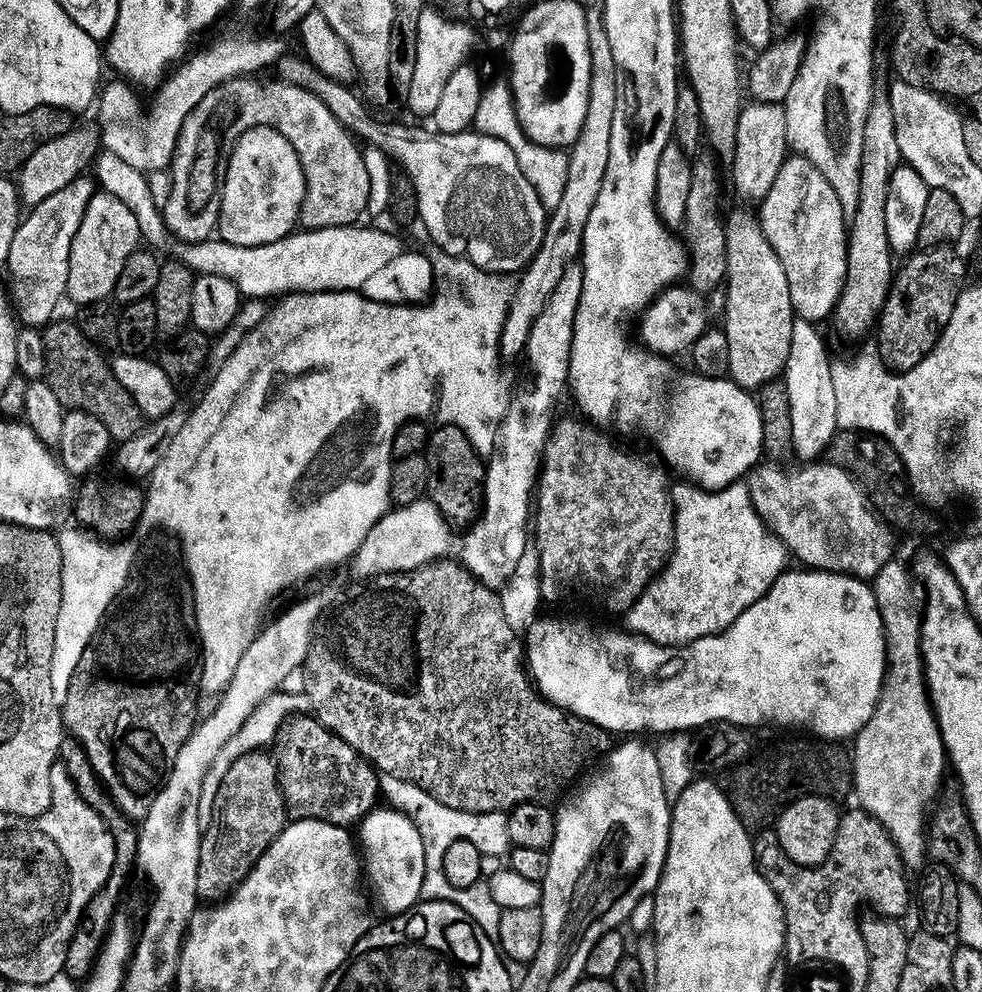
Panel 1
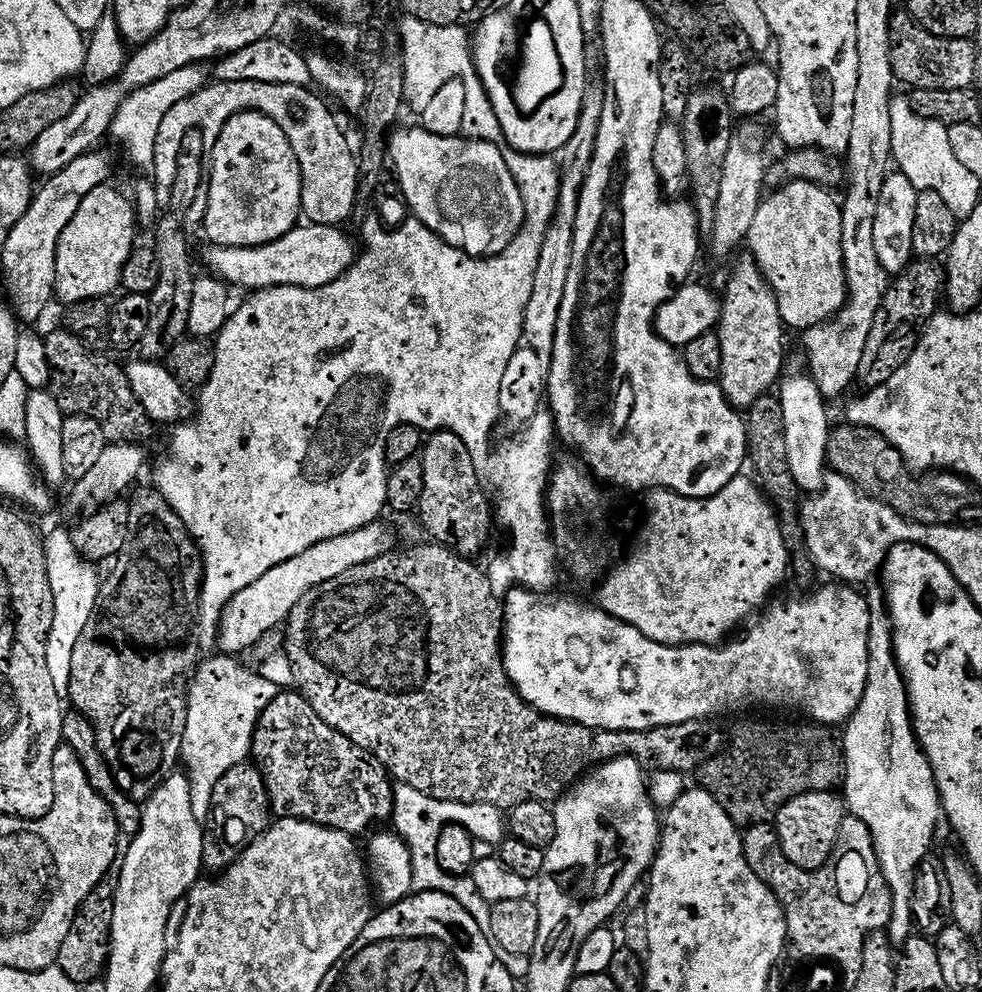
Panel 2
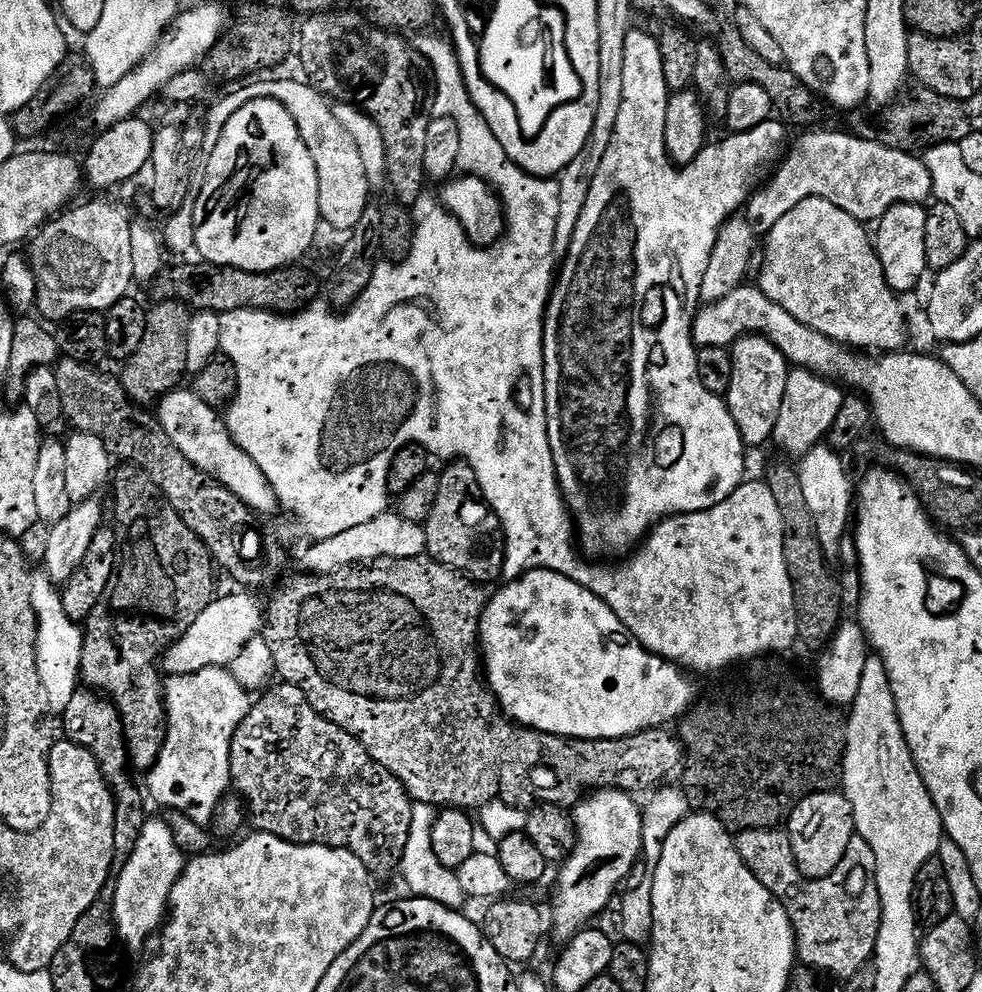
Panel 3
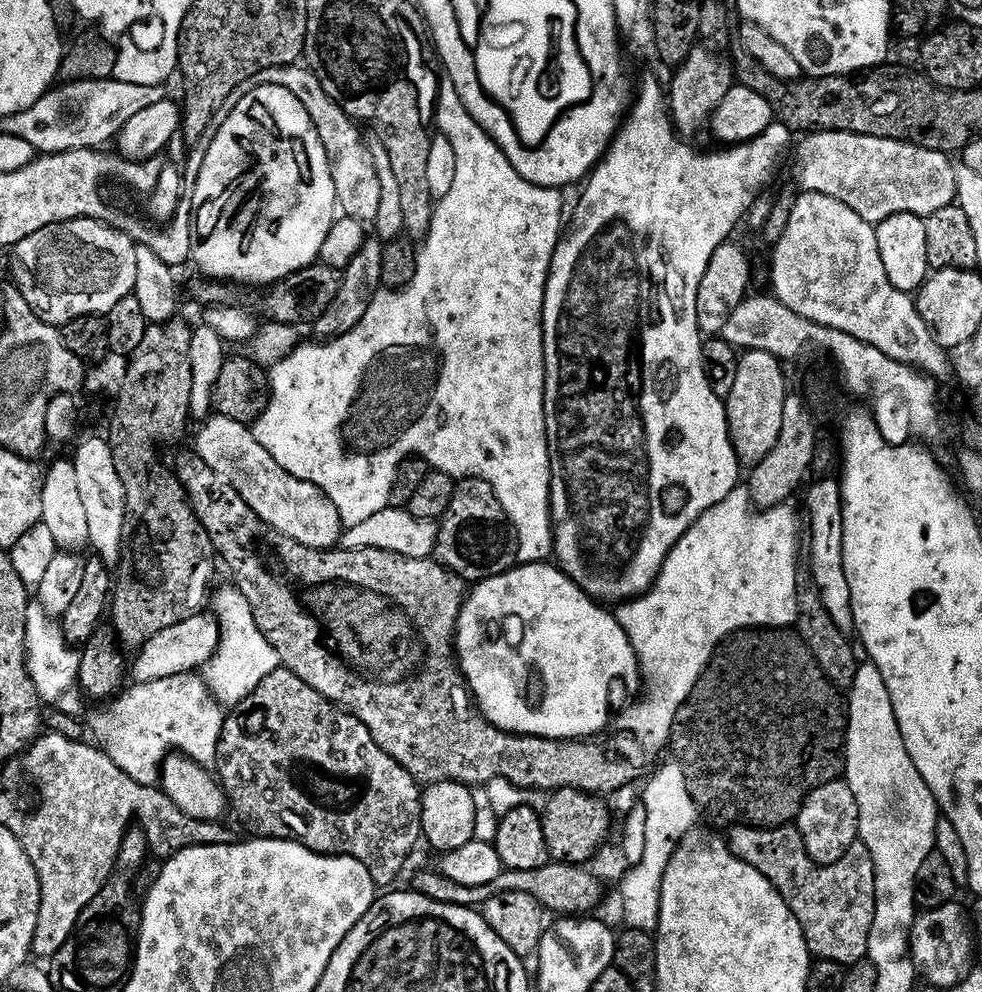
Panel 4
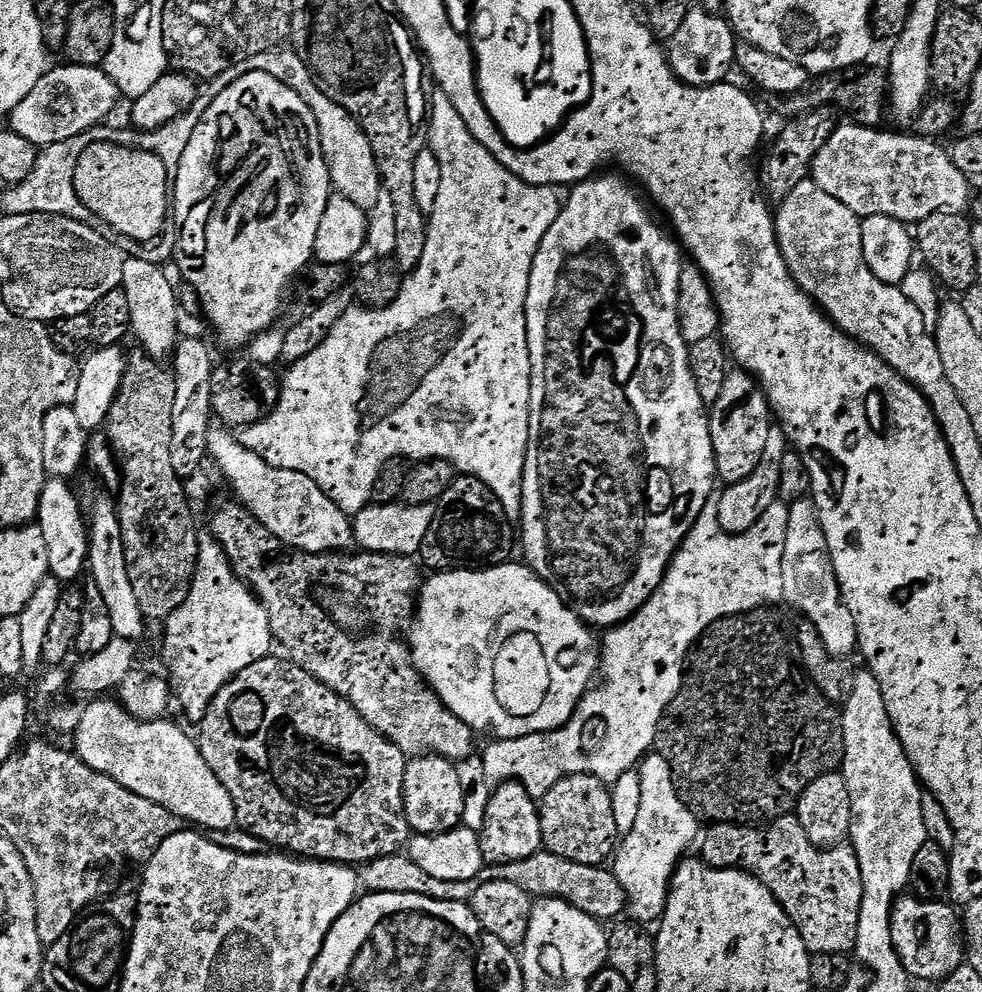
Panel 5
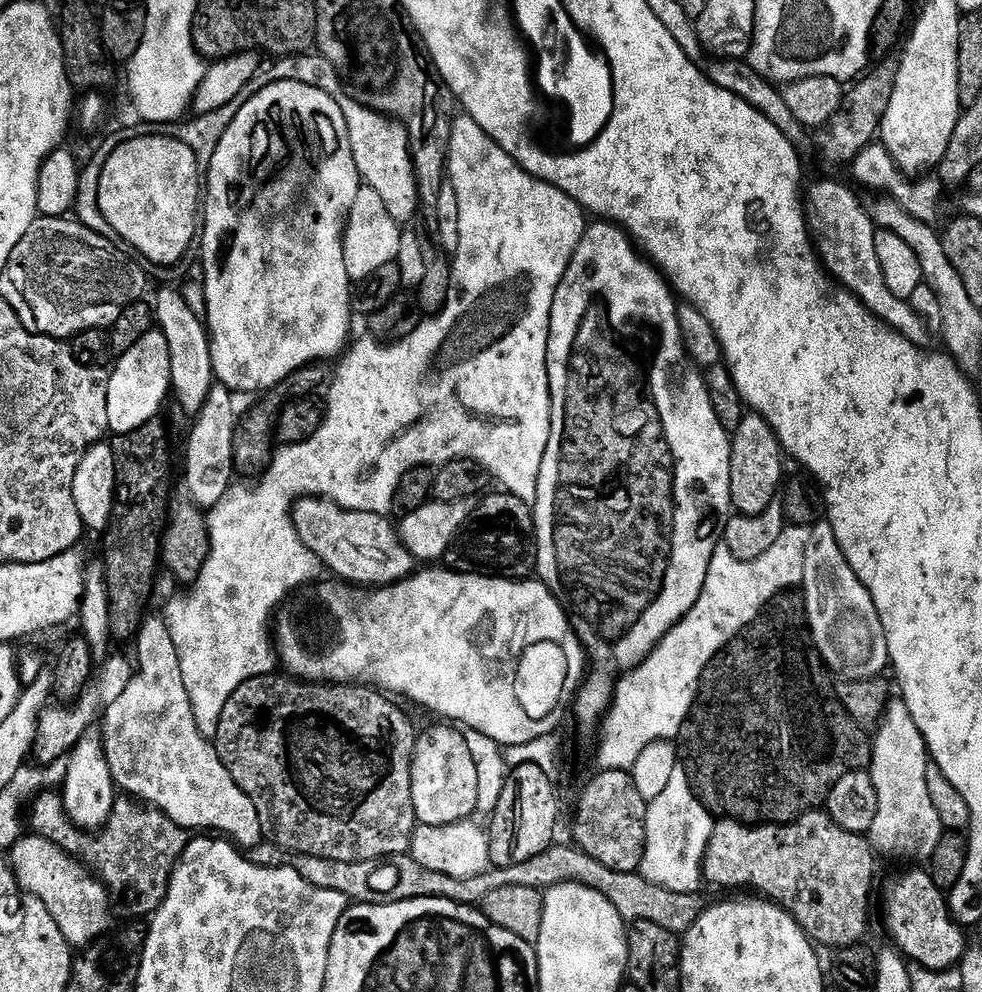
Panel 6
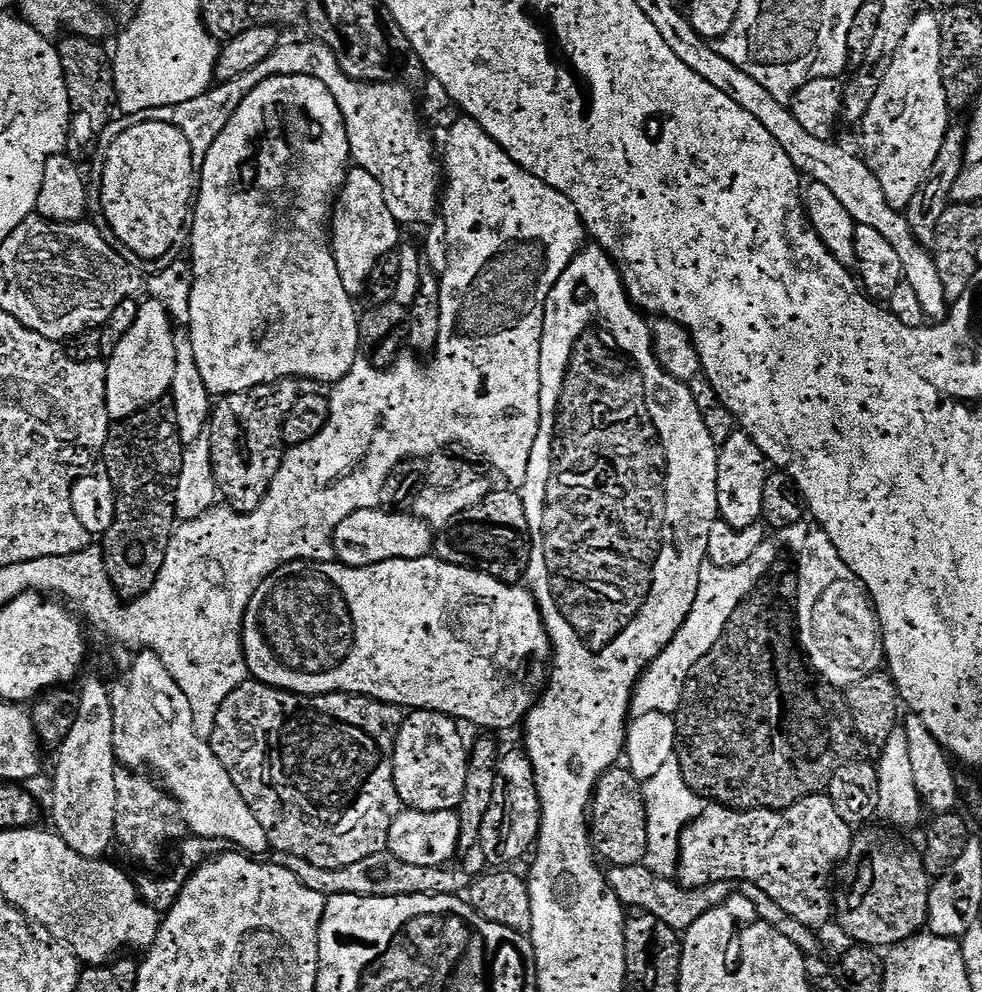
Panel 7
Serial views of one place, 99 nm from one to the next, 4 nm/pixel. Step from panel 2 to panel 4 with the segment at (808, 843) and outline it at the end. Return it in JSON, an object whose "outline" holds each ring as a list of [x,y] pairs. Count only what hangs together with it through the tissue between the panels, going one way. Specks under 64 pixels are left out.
{"outline":[[[843,779],[829,780],[826,786],[814,790],[804,800],[798,817],[798,827],[809,858],[818,865],[836,864],[849,855],[848,847],[857,843],[860,834],[860,811],[854,790]]]}

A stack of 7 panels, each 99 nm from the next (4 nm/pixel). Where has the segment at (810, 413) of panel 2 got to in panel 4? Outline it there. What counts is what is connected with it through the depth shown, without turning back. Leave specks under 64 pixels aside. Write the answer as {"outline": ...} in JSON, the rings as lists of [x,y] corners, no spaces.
{"outline":[[[820,478],[808,492],[808,508],[812,511],[812,557],[808,564],[812,567],[812,580],[816,583],[815,591],[823,602],[830,616],[845,633],[851,633],[852,599],[850,582],[846,582],[846,570],[842,558],[842,538],[844,537],[844,493],[842,484],[836,478]]]}

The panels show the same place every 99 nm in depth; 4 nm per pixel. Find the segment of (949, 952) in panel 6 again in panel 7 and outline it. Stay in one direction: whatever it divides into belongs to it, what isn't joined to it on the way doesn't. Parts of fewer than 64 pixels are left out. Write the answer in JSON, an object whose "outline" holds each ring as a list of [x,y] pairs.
{"outline":[[[868,826],[853,835],[852,846],[846,853],[843,868],[844,893],[835,897],[834,912],[838,920],[840,916],[841,930],[852,939],[852,942],[860,946],[869,946],[874,950],[880,950],[876,948],[884,950],[917,935],[925,927],[928,918],[930,877],[924,868],[923,855],[917,849],[915,852],[914,849],[891,840],[886,833],[875,832],[872,826]]]}

